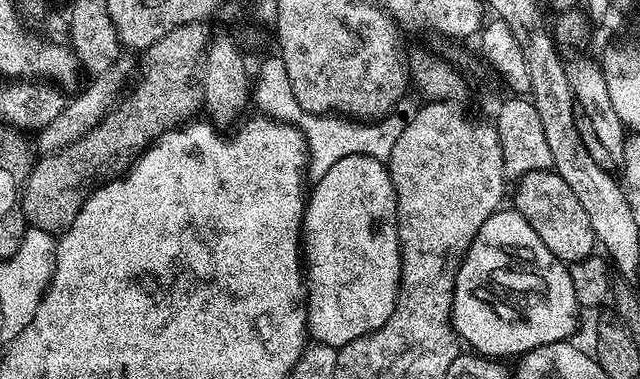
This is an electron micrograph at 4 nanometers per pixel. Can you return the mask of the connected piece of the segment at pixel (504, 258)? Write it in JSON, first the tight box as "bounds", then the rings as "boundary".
{"bounds":[453,208,579,360],"boundary":[[[502,208],[492,214],[479,228],[475,240],[471,240],[469,250],[457,273],[457,283],[453,289],[453,333],[470,351],[482,358],[494,360],[516,359],[540,346],[550,346],[556,342],[572,339],[577,326],[579,307],[571,288],[571,276],[566,263],[560,262],[535,236],[535,228],[523,220],[516,208]]]}

